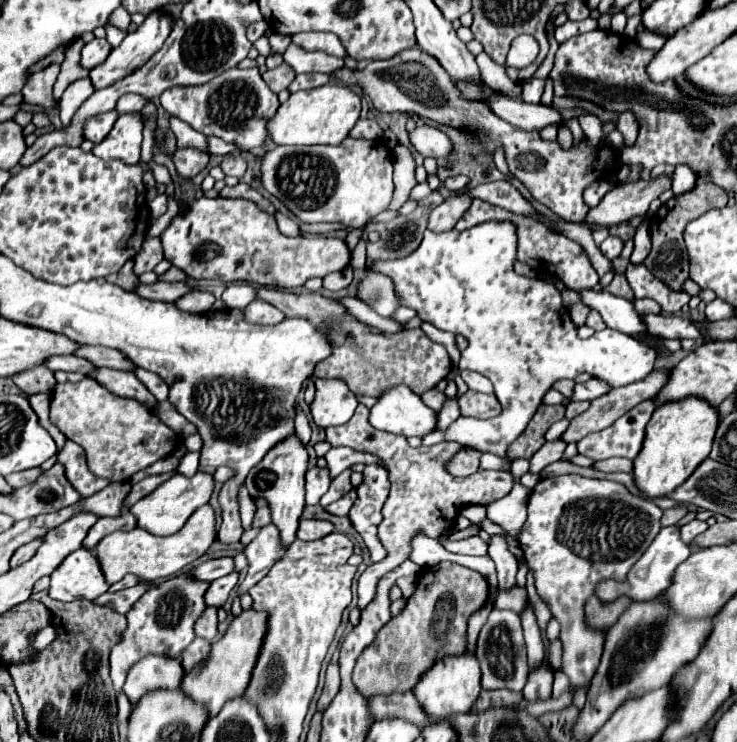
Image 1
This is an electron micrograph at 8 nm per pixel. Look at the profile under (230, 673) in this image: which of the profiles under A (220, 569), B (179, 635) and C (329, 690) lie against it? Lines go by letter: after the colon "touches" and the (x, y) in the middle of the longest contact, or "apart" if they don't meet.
A: apart
B: apart
C: apart

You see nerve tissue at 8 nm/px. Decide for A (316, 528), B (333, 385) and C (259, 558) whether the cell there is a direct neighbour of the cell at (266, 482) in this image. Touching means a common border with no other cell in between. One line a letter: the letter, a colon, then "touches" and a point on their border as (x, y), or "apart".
A: touches (297, 528)
B: apart
C: touches (279, 535)

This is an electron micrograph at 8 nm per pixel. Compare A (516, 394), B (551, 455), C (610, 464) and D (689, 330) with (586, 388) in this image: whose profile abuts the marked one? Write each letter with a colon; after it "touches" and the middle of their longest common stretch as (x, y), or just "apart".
A: touches (601, 381)
B: apart
C: apart
D: apart

